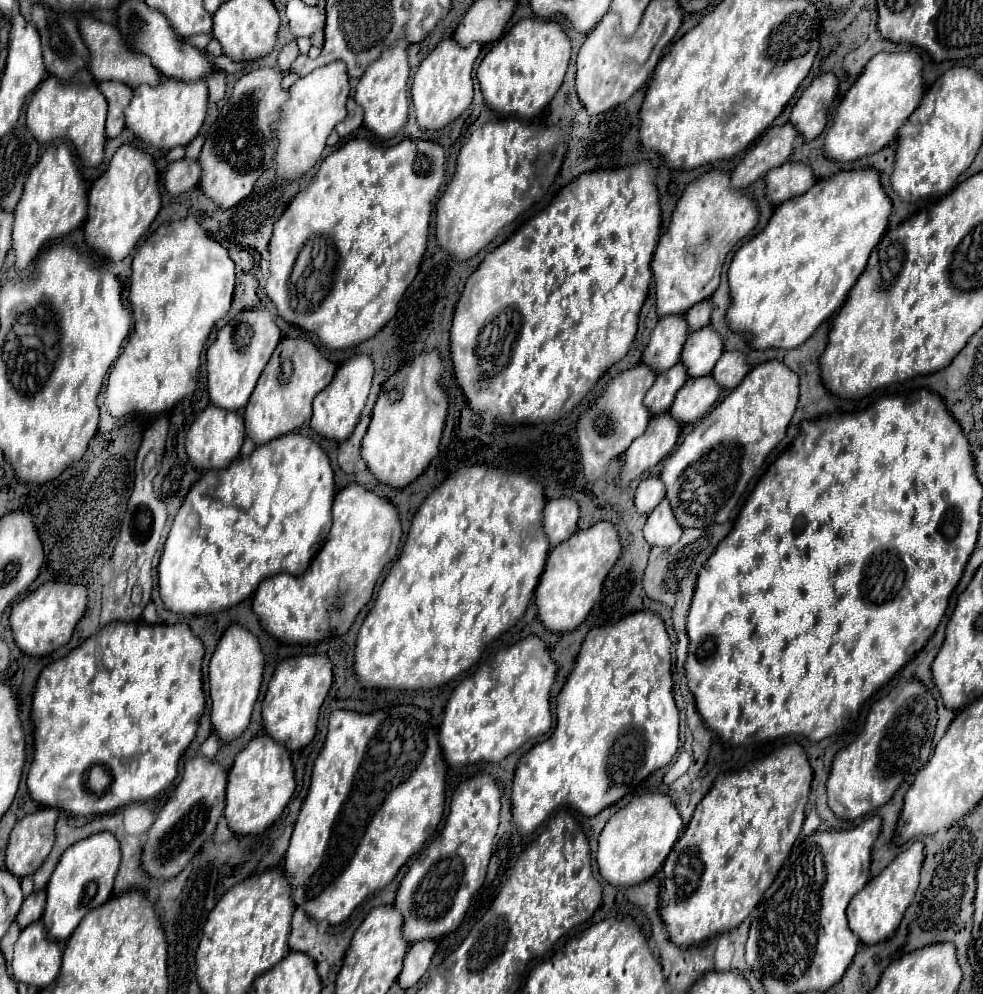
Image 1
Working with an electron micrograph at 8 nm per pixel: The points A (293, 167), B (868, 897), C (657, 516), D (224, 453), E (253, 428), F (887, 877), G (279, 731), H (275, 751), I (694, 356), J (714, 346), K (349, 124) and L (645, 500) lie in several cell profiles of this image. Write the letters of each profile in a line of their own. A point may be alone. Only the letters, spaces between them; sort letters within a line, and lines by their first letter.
A
B F
C
D
E
G
H
I J
K
L

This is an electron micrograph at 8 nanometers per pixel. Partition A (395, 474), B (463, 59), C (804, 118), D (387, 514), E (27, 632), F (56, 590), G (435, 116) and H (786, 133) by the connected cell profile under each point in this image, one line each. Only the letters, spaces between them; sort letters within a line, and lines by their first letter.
A
B G
C
D
E F
H

